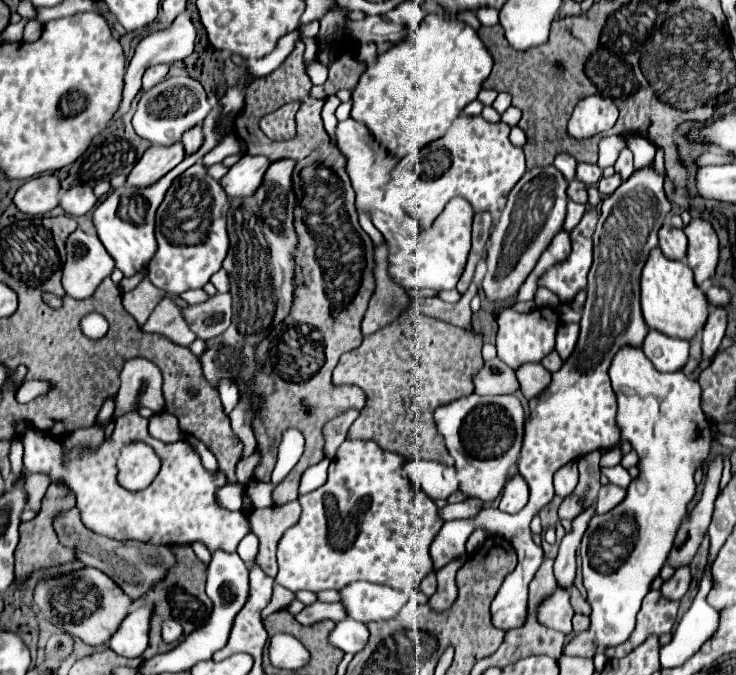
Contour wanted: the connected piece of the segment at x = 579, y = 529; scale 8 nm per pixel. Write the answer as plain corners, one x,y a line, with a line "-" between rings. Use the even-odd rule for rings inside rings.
594,506
584,510
582,514
578,514
576,520
572,520
572,530
566,532
566,536
560,542
560,552
558,552
556,562
554,562
554,576
558,580
558,586
562,586
562,588
570,588
574,582
576,548
578,548
584,532
586,532
592,516
594,516

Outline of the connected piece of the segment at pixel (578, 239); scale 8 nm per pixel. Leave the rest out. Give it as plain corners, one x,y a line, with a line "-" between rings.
594,208
586,210
580,224
570,232
572,252
564,262
550,266
540,278
538,286
554,292
562,304
570,304
580,290
586,290
586,274
592,266
592,234
598,222

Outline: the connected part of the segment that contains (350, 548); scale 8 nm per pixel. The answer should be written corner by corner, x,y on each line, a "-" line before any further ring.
346,438
334,460
330,462
328,480
318,490
298,498
302,504
302,516
294,528
290,528
278,544
278,576
276,582
284,588
298,590
340,590
344,584
366,580
374,584
386,584
392,588
408,590
418,588
422,578
432,572
432,560
428,554
430,542
442,528
438,508
426,496
416,498
414,484
404,476
406,460
394,452
382,450
372,440

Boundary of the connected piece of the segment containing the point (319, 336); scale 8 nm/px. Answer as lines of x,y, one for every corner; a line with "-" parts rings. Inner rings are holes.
298,40
290,56
268,78
260,78
246,88
246,106
242,110
248,132
248,154
264,154
270,160
296,160
292,182
298,196
294,206
294,230
298,234
298,246
294,252
296,292
292,310
276,328
270,330
272,334
256,344
254,358
258,368
252,382
238,380
240,396
248,398
250,394
254,394
262,400
260,414
256,414
252,420
252,430
258,442
256,450
260,454
260,464
254,472
264,472
264,476
272,474
272,468
276,464
276,446
286,428
298,428
306,438
306,448
300,462
274,488
274,504
278,506
298,498
302,472
324,458
324,420
330,420
330,416
336,416
340,410
360,410
364,406
366,396
360,394
356,386
332,388
330,378
332,368
338,364
338,358
346,350
352,350
362,342
360,320
364,316
364,308
368,308
368,300
374,288
374,244
358,224
354,190
346,174
346,158
324,130
320,118
324,102
312,100
308,96
312,82
304,72
302,58
304,42
-
290,100
302,100
302,106
296,114
298,134
288,142
272,142
260,132
258,122
260,118
264,118
264,114
276,112
-
248,386
252,388
252,392
248,392

